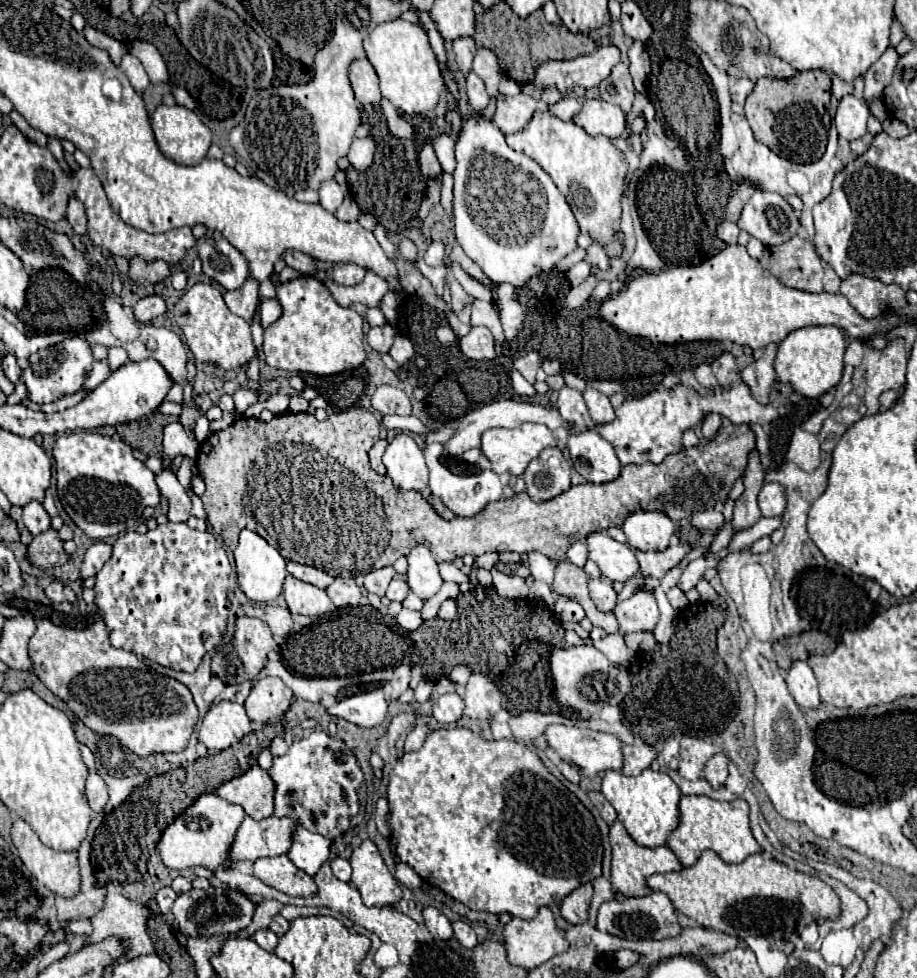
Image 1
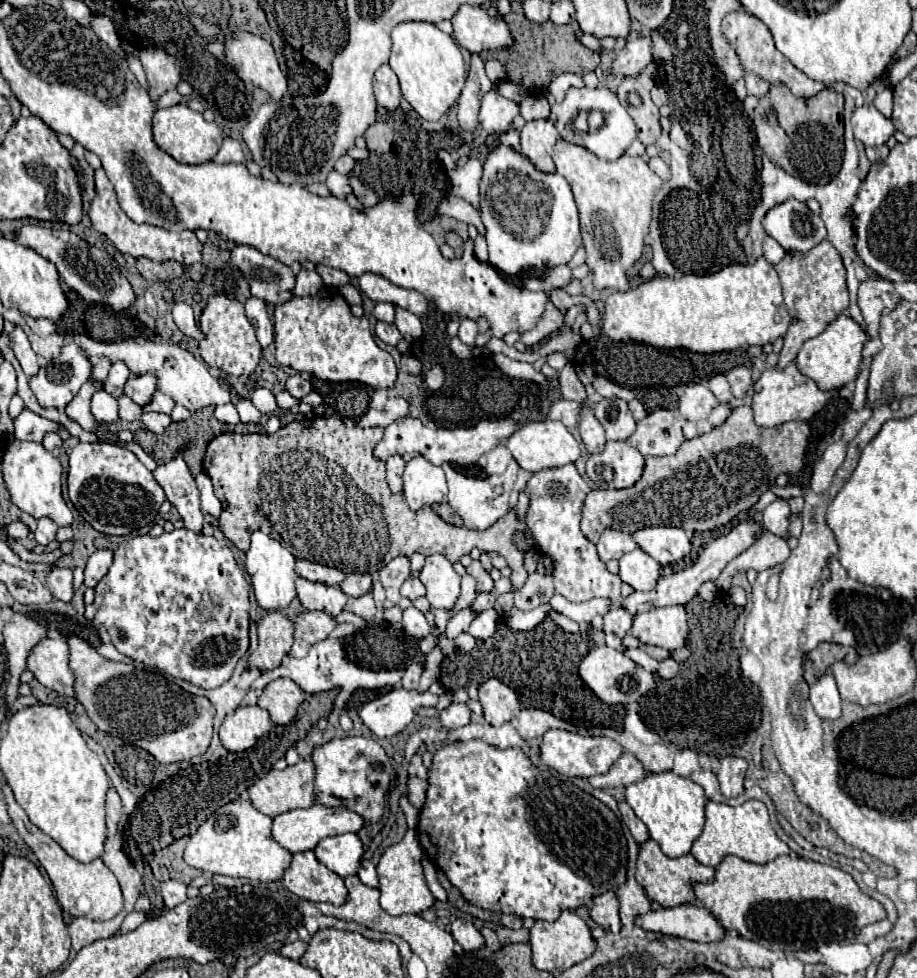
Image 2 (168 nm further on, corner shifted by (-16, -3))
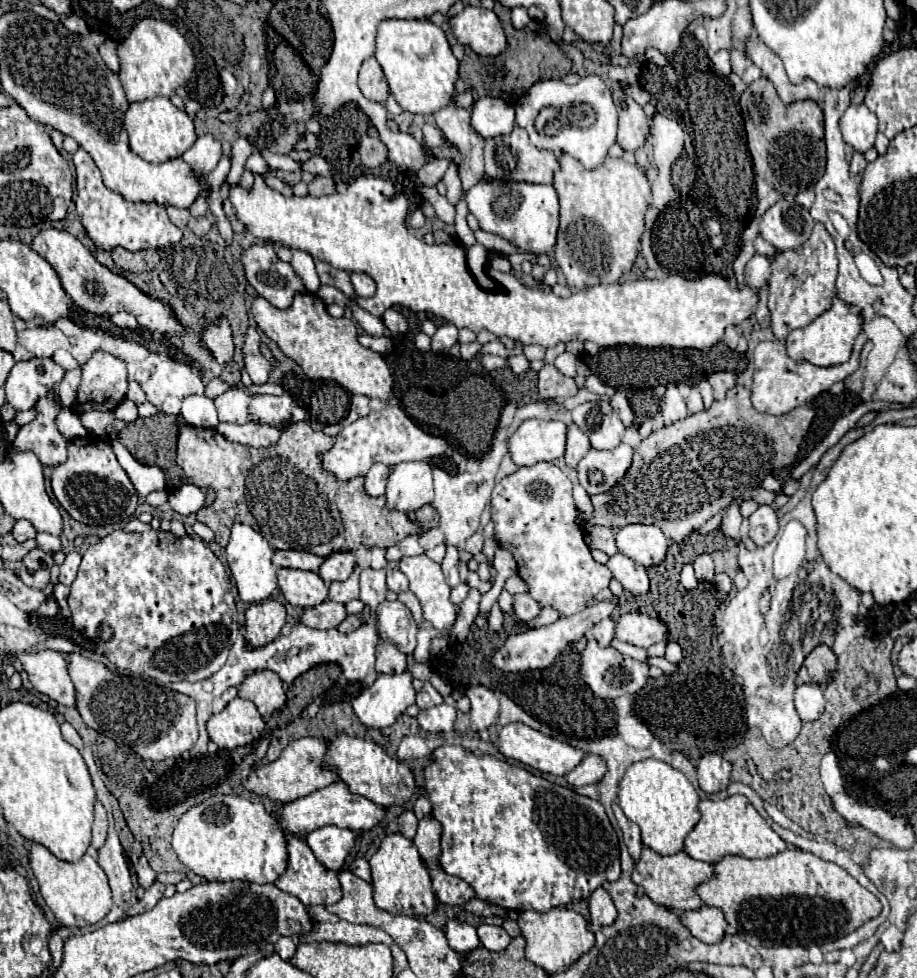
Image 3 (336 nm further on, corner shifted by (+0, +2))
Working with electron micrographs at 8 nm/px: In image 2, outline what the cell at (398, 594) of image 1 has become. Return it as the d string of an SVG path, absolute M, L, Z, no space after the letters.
M408 577L406 581L404 581L404 585L402 585L402 589L400 589L400 593L404 595L404 597L408 597L408 599L418 599L418 597L422 597L422 595L426 595L426 589L424 589L424 585L422 585L422 581L418 579L418 577Z

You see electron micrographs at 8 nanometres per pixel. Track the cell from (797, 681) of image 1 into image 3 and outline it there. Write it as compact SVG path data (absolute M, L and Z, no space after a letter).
M802 684L796 688L794 704L804 722L816 720L824 712L824 694L818 684Z

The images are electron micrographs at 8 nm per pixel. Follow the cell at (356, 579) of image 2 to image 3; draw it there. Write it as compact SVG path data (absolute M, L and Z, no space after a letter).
M336 552L336 554L332 554L324 560L318 574L326 584L340 582L340 580L346 580L352 574L354 566L356 566L354 552Z

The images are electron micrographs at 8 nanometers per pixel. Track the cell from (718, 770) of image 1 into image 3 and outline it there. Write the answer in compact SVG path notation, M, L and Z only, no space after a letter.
M704 754L698 762L698 782L708 794L726 790L730 784L730 762L718 754Z

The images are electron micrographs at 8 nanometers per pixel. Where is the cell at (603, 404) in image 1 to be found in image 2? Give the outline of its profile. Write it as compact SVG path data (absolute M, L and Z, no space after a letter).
M602 399L594 407L596 419L602 423L608 441L628 441L636 429L636 421L622 399Z

